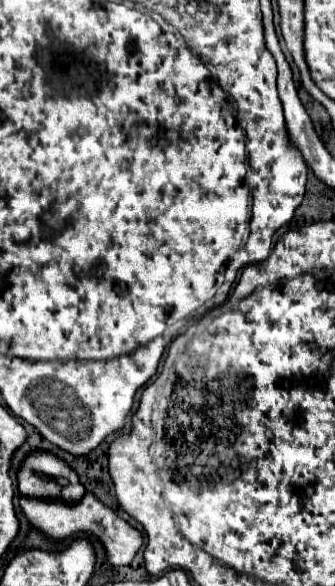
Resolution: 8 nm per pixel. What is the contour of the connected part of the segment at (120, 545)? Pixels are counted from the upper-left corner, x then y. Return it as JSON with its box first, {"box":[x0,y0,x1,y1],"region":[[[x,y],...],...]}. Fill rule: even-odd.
{"box":[21,494,143,568],"region":[[[85,494],[83,500],[77,506],[61,506],[61,502],[33,502],[27,498],[21,498],[21,508],[25,512],[25,516],[29,518],[29,522],[41,532],[45,534],[45,538],[49,540],[65,540],[65,538],[73,538],[77,534],[93,534],[99,538],[99,542],[105,548],[105,556],[107,562],[115,568],[119,566],[127,566],[137,550],[143,544],[141,534],[129,526],[125,520],[121,520],[111,508],[107,508],[105,504],[101,504],[93,494]]]}

